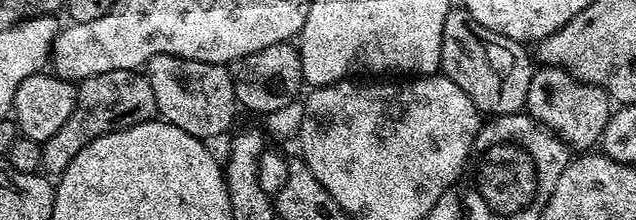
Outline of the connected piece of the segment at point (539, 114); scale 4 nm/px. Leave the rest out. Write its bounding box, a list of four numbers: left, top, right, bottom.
[524,66,614,150]

